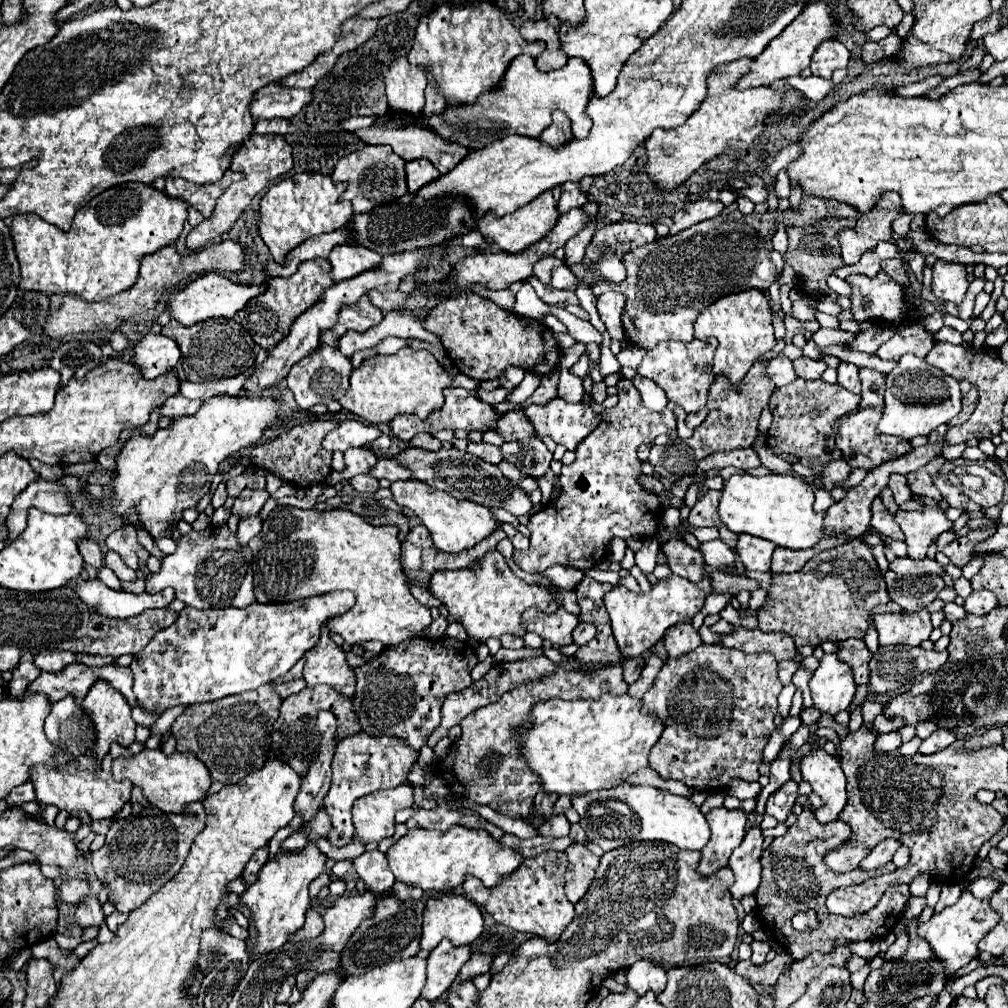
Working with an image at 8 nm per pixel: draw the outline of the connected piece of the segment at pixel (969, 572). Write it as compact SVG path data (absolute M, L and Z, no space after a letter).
M976 557L962 568L962 576L970 580L984 564L983 557Z

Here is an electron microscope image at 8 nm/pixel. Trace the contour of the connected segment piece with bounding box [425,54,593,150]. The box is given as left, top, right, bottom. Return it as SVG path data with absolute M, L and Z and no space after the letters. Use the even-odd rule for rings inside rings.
M521 54L513 60L509 72L505 72L505 80L497 92L487 92L481 96L477 104L463 108L445 108L445 120L433 116L425 120L425 124L441 134L445 140L453 140L469 150L479 150L491 144L497 138L505 138L507 134L519 134L529 138L539 138L541 132L551 124L551 114L561 110L571 120L571 132L575 138L585 138L589 132L589 116L587 104L593 96L593 76L591 68L585 60L569 58L563 68L539 72L535 68L535 60L531 56Z

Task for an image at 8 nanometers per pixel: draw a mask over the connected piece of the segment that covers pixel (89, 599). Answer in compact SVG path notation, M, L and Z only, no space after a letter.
M73 580L67 588L71 588L89 610L111 618L129 618L147 608L165 608L173 600L171 588L157 594L131 594L125 590L113 590L99 580Z

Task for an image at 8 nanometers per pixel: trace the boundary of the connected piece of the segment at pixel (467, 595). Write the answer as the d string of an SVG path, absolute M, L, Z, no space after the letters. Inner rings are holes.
M493 550L487 556L483 556L477 564L475 570L469 568L461 568L461 570L437 570L431 576L431 594L435 598L439 598L447 608L449 614L463 624L465 632L469 638L475 638L479 642L485 642L487 638L501 638L503 634L513 634L513 636L523 636L523 628L521 628L521 614L527 608L539 608L541 612L553 612L559 604L553 600L551 590L549 588L541 588L537 584L525 584L523 580L519 580L507 566L505 558Z

